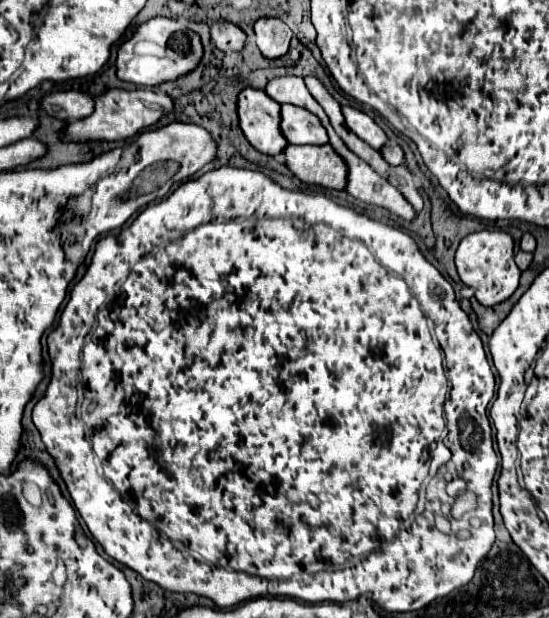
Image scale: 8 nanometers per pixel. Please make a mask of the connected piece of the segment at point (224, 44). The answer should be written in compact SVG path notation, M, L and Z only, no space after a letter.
M214 22L210 26L210 40L222 52L238 52L244 48L246 34L232 22Z

